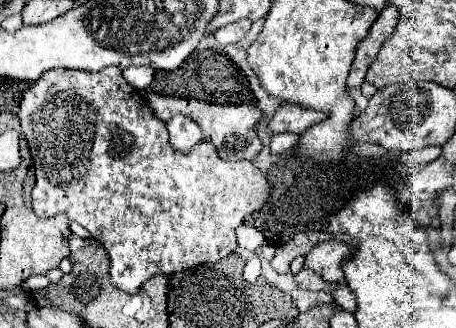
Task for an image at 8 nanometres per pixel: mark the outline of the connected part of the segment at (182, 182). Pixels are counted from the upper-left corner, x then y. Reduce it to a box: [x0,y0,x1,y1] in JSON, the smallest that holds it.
[18,66,272,294]

